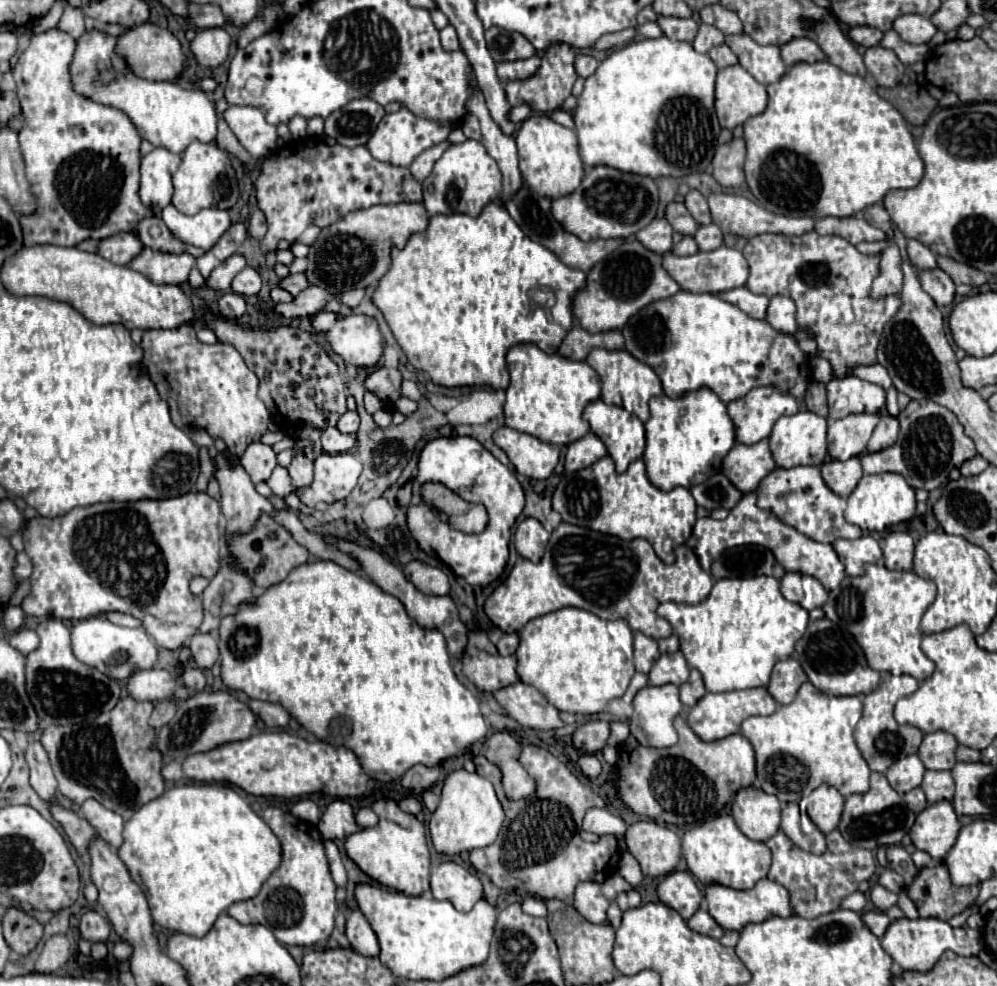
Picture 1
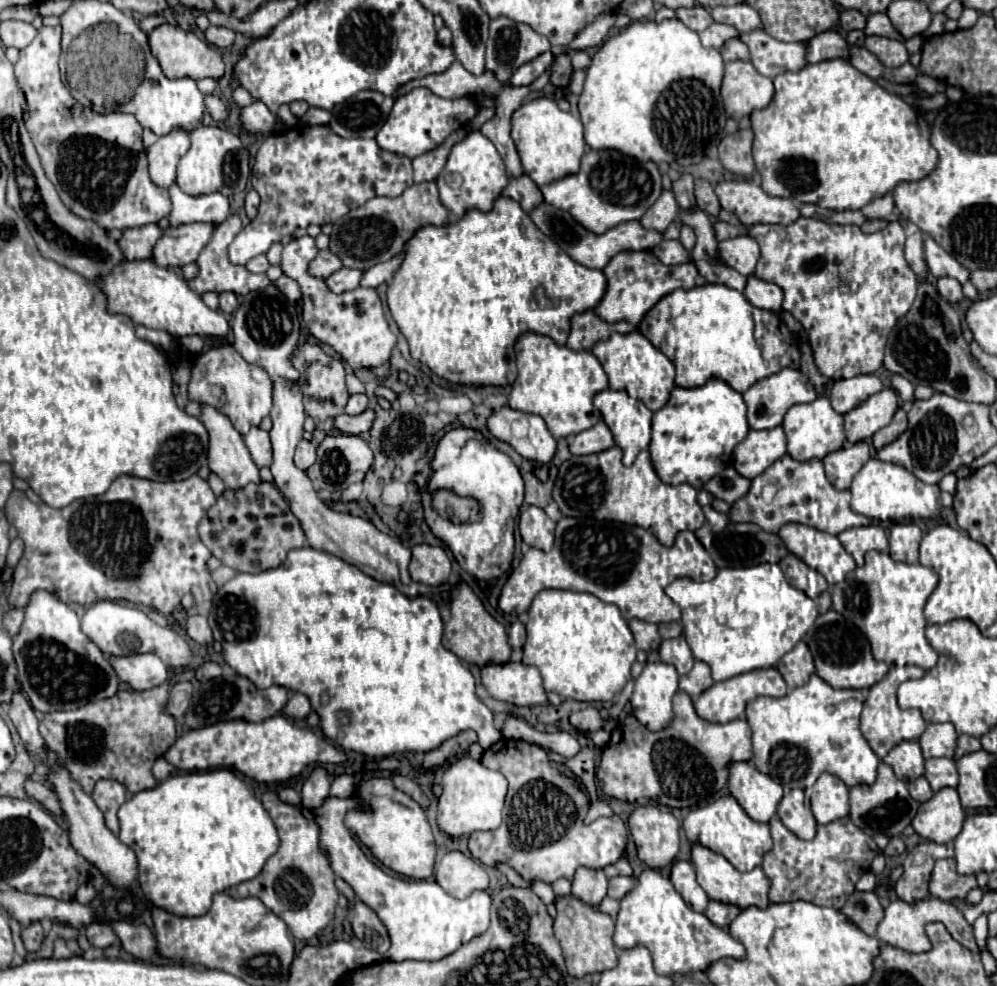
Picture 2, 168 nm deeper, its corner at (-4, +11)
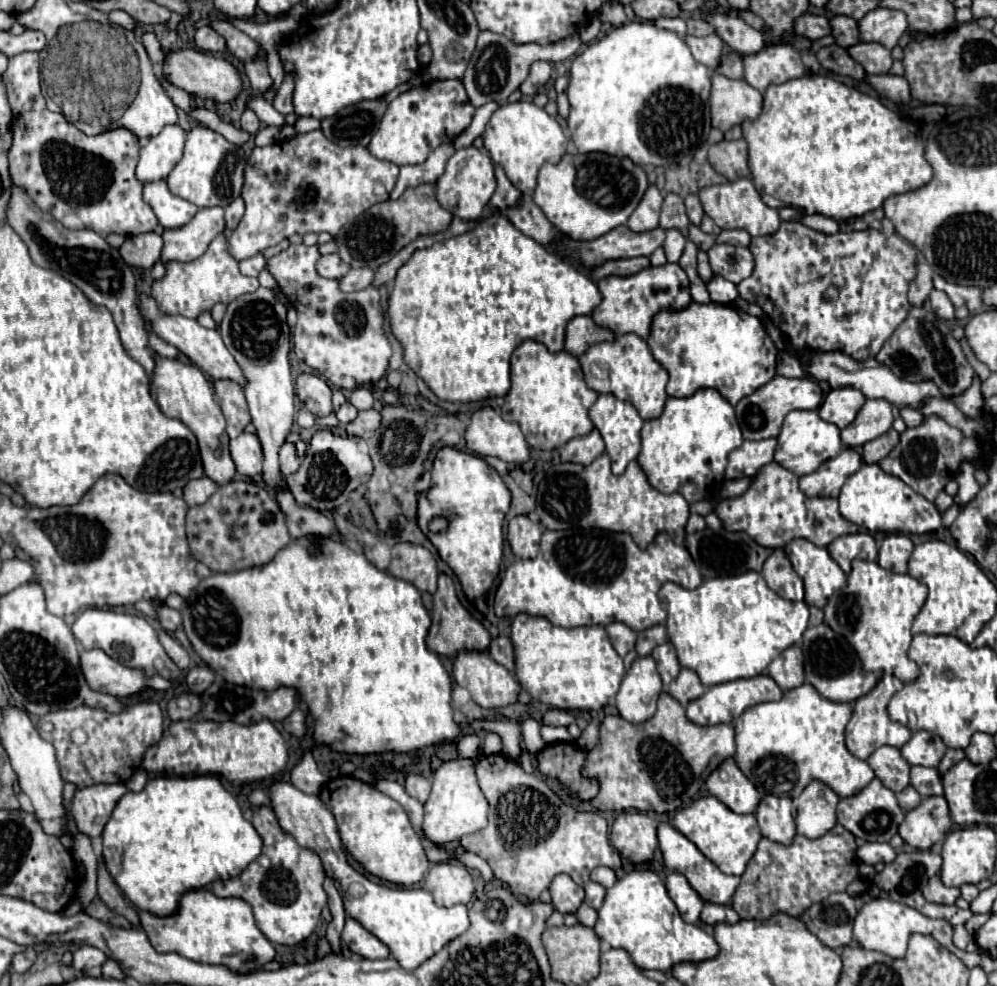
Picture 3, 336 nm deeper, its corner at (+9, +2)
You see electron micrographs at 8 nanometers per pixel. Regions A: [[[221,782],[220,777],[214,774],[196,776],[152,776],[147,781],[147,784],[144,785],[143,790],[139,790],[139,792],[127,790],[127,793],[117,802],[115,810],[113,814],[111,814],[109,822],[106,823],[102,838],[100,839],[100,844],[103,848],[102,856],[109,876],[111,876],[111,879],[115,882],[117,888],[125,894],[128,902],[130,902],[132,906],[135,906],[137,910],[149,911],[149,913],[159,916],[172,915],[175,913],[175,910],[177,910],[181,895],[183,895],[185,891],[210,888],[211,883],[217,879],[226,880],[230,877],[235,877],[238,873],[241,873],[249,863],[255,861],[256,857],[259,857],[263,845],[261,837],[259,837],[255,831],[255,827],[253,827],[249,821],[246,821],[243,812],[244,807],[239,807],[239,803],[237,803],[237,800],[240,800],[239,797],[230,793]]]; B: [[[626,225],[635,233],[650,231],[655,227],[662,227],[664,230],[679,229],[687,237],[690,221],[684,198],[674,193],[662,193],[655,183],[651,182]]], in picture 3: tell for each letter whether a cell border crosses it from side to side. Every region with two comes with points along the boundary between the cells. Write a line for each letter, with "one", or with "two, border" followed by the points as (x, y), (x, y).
A: one
B: two, border (664, 193), (658, 214), (658, 226)

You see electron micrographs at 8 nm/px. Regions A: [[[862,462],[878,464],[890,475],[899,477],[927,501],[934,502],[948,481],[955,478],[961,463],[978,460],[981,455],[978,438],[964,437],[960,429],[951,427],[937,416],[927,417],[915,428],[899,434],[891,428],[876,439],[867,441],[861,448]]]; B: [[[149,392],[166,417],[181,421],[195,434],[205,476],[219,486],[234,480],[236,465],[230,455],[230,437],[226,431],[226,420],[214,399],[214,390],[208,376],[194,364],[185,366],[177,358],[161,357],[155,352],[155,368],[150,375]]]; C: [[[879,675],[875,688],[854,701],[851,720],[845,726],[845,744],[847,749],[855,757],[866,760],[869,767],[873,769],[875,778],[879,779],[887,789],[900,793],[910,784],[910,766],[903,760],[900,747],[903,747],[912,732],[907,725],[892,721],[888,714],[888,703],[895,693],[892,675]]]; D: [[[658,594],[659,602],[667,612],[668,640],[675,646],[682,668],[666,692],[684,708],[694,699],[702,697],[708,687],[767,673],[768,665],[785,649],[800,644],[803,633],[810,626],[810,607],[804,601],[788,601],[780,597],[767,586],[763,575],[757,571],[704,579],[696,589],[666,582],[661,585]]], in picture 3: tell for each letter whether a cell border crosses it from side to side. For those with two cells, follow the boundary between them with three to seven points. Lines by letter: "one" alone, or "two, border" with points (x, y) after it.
A: two, border (900, 434), (898, 443), (878, 464)
B: one
C: two, border (899, 749), (890, 745), (879, 746), (866, 760)
D: two, border (682, 668), (691, 668), (706, 687)

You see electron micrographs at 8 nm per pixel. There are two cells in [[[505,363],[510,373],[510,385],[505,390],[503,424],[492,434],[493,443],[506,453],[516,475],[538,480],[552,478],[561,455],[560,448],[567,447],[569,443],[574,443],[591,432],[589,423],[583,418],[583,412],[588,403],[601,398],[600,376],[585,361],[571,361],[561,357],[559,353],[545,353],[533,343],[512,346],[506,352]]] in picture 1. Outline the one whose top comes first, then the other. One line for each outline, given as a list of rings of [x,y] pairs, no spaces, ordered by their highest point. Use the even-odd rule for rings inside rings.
[[[533,343],[512,346],[506,352],[505,363],[510,373],[510,385],[505,390],[503,407],[505,426],[560,448],[591,432],[583,412],[588,403],[601,398],[602,382],[588,363],[571,361],[559,353],[545,353]]]
[[[504,424],[496,428],[492,440],[506,453],[516,475],[538,480],[554,477],[553,472],[561,455],[560,447]]]

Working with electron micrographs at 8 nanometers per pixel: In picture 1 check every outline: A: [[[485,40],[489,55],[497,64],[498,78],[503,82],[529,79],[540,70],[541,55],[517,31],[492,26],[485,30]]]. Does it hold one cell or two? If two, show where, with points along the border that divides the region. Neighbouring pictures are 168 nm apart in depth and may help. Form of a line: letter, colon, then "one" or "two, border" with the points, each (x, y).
A: two, border (537, 54), (517, 60), (504, 60), (497, 64)

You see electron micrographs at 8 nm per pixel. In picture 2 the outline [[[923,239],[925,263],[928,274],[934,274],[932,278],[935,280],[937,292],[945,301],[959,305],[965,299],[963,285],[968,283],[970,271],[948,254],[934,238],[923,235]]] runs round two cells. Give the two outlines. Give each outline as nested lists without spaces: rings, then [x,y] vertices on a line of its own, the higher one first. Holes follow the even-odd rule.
[[[923,235],[924,239],[924,258],[928,268],[928,274],[937,280],[941,276],[950,276],[956,278],[961,285],[969,281],[970,271],[966,270],[956,258],[948,254],[940,244],[931,238]]]
[[[941,276],[935,280],[934,285],[937,287],[937,292],[940,293],[940,296],[951,304],[959,305],[965,299],[963,285],[956,278]]]

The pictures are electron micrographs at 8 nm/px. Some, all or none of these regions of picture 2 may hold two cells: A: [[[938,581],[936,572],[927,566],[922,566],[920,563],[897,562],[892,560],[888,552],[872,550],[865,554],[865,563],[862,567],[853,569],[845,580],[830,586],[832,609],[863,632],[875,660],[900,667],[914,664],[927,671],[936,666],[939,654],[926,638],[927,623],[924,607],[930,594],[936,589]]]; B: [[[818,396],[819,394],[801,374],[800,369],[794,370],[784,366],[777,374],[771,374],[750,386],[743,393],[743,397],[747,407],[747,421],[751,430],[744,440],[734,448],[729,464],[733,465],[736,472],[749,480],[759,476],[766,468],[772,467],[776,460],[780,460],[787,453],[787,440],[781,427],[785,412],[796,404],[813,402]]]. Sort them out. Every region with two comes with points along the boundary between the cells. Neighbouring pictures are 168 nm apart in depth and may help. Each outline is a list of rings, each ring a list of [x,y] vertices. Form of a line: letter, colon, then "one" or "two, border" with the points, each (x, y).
A: one
B: two, border (780, 426), (765, 429), (751, 430)

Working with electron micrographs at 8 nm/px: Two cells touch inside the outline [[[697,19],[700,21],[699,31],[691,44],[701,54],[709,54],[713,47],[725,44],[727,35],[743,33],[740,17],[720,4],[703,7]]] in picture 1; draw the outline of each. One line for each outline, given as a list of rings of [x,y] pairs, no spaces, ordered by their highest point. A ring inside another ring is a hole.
[[[720,4],[703,7],[697,14],[697,19],[700,23],[717,27],[725,36],[743,33],[743,24],[740,17],[734,11],[729,11]]]
[[[700,23],[696,38],[693,39],[691,44],[698,53],[709,54],[713,47],[725,44],[725,35],[717,27],[713,27],[713,25]]]

